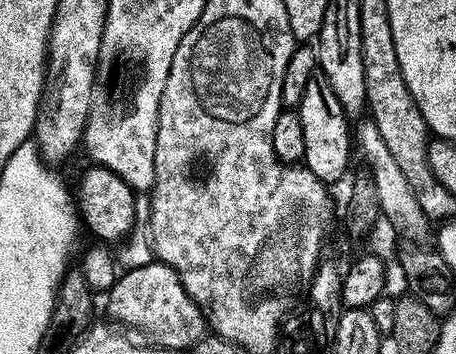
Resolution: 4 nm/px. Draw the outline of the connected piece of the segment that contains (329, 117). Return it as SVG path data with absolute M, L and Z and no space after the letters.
M313 78L304 90L303 100L297 106L300 126L304 132L305 168L327 186L333 186L346 172L352 152L352 124L340 106L332 86L324 78Z

